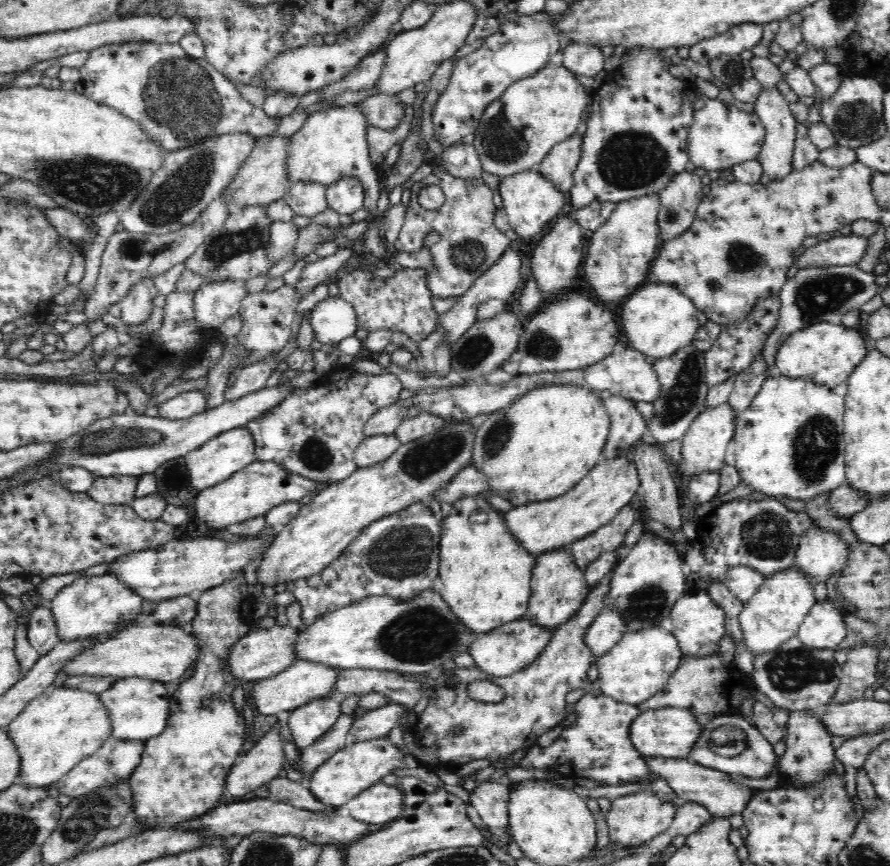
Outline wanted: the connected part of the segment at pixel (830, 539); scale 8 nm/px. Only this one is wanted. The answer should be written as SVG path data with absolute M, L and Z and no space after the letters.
M813 522L801 536L795 552L795 564L807 574L812 584L826 582L847 565L848 551L847 542L843 542L837 532Z

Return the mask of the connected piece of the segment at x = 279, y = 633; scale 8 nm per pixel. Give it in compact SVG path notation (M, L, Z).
M288 624L286 626L274 625L267 629L250 630L244 638L238 640L230 649L227 658L227 670L234 678L241 679L244 682L257 682L260 679L276 676L299 659L298 656L295 656L295 640L299 630L300 627L292 628Z

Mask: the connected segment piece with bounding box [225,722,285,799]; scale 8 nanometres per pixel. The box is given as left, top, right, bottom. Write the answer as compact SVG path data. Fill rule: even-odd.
M276 724L255 745L242 754L232 765L226 777L225 788L236 799L273 781L282 767L284 760L283 740Z

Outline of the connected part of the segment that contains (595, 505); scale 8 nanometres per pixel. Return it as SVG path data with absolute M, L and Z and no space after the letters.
M626 456L602 460L568 492L550 500L514 506L505 512L508 530L534 558L556 548L568 547L608 524L624 506L630 504L631 498L640 490L639 477L636 465Z

